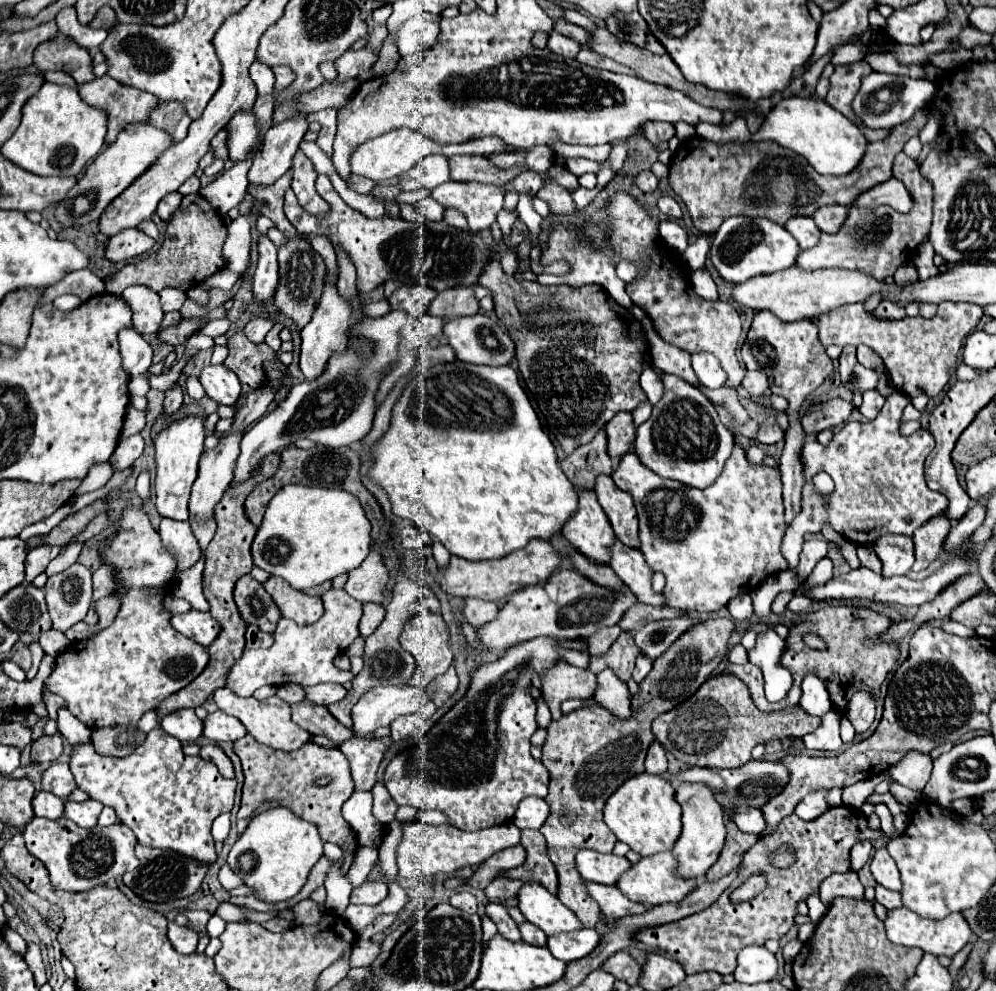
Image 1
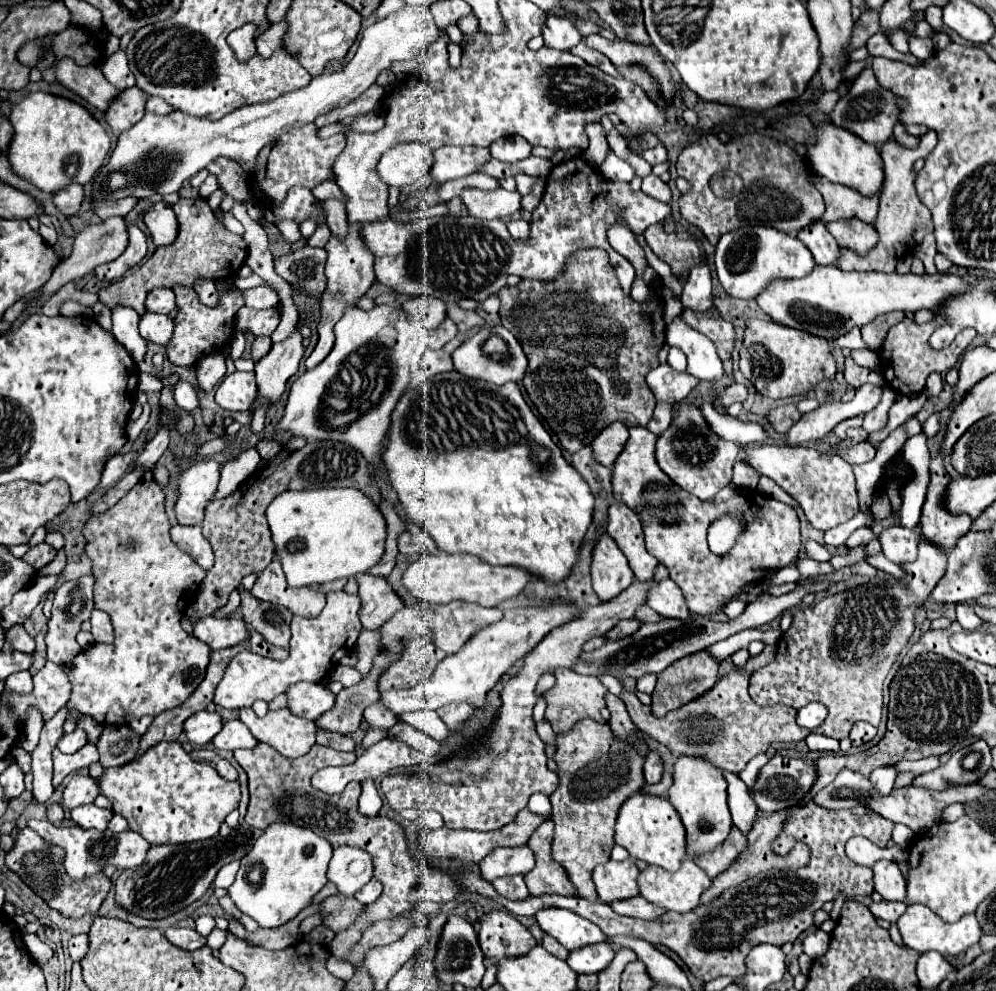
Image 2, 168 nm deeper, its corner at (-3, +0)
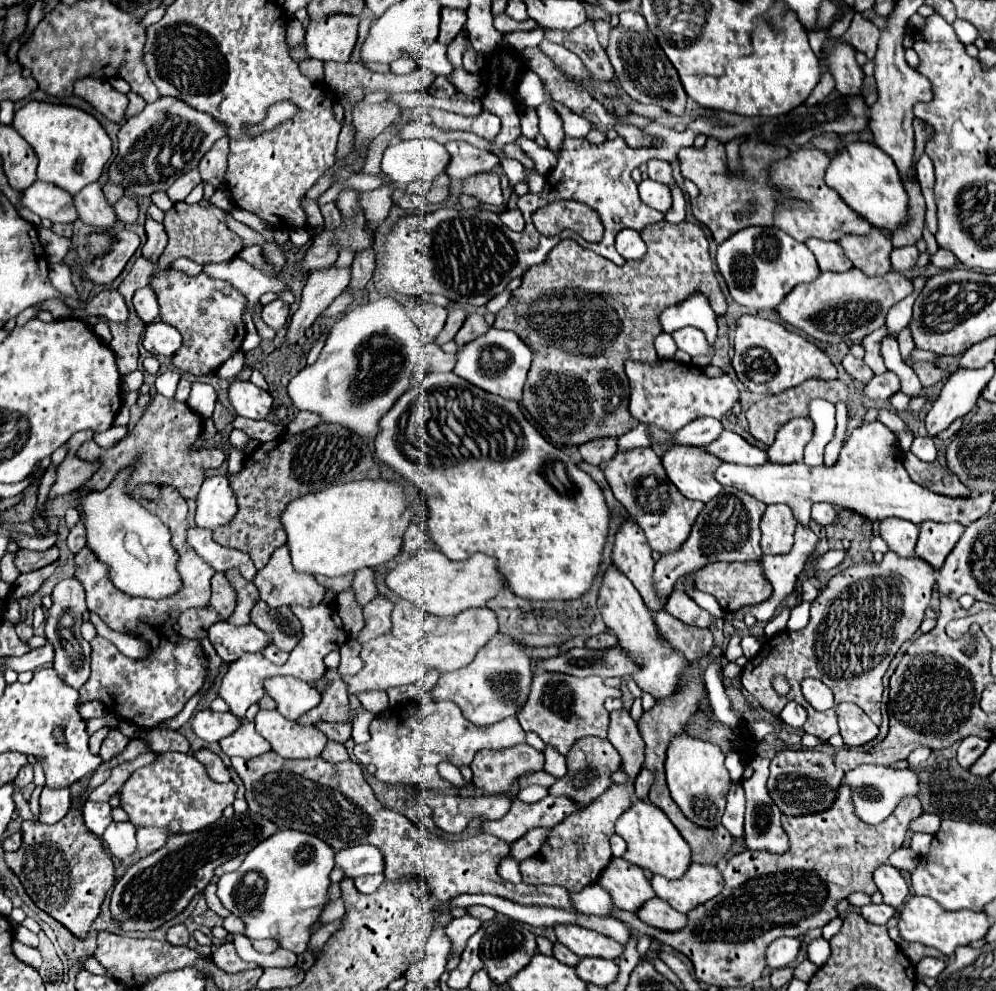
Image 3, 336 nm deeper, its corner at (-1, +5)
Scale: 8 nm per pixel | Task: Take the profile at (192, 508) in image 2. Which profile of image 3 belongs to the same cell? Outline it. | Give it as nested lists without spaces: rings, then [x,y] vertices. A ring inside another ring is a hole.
[[[207,476],[197,494],[195,526],[213,530],[215,526],[227,524],[237,510],[233,490],[227,476]]]

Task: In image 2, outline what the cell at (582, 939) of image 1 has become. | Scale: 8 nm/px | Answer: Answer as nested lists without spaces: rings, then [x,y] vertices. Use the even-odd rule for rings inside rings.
[[[597,943],[597,945],[589,945],[585,949],[571,951],[567,965],[579,975],[591,975],[591,973],[597,975],[597,973],[605,971],[605,967],[609,967],[613,955],[615,953],[609,947],[609,943]]]

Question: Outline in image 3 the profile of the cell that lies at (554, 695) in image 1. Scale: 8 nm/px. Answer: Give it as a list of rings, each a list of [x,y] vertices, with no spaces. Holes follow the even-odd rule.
[[[541,672],[533,676],[531,694],[517,720],[523,730],[533,730],[545,744],[553,744],[561,754],[567,754],[575,740],[585,736],[607,736],[609,712],[603,708],[605,698],[621,698],[619,688],[607,688],[597,676],[569,676],[561,672]]]

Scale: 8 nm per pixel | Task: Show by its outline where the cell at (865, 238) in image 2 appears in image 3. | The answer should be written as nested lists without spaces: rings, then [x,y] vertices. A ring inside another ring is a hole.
[[[871,228],[871,232],[865,236],[845,234],[839,238],[839,246],[845,250],[853,266],[863,270],[865,274],[881,276],[891,272],[889,252],[893,250],[893,246],[879,228]]]

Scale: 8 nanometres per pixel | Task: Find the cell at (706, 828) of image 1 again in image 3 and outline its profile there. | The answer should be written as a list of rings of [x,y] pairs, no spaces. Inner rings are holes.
[[[685,734],[675,736],[667,748],[665,772],[671,798],[681,808],[681,812],[701,828],[715,828],[717,824],[721,824],[721,816],[725,810],[725,796],[731,786],[731,778],[723,760],[725,754],[719,750],[719,746]]]

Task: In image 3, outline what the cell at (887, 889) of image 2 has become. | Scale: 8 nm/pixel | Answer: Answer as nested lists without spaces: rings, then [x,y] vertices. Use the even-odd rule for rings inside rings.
[[[883,864],[875,870],[873,878],[875,878],[875,884],[877,884],[879,892],[883,894],[885,904],[889,904],[893,908],[899,908],[905,902],[905,898],[909,894],[909,888],[907,888],[907,882],[897,868],[893,868],[891,864]]]

